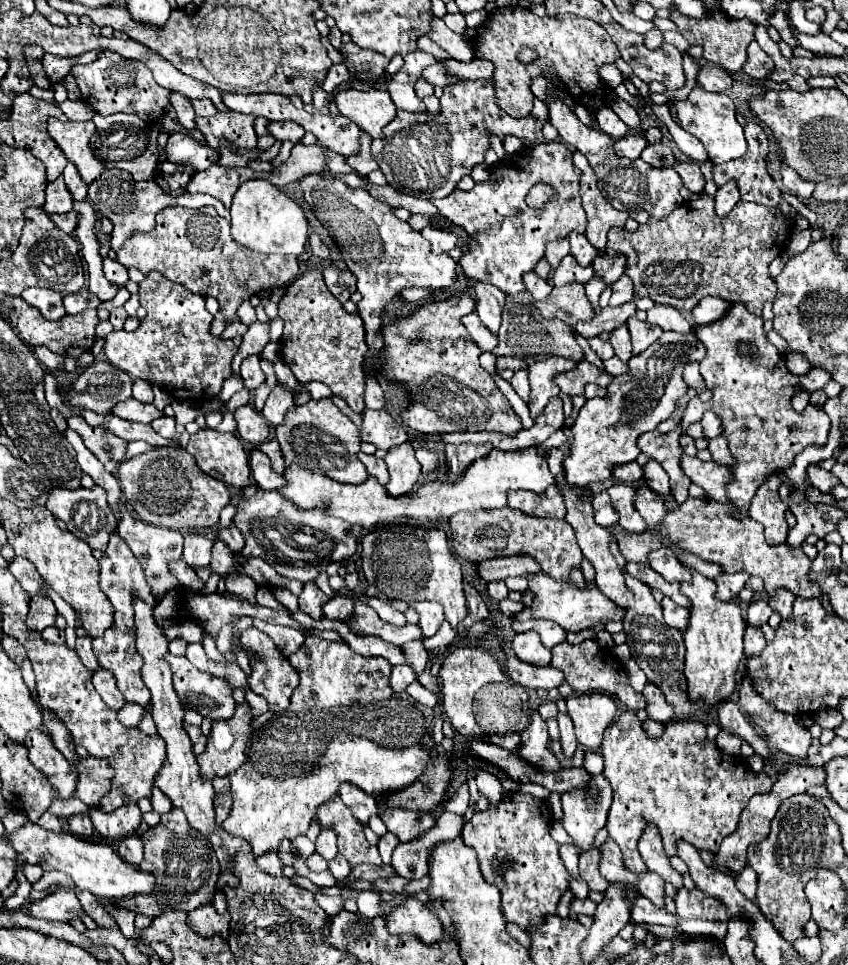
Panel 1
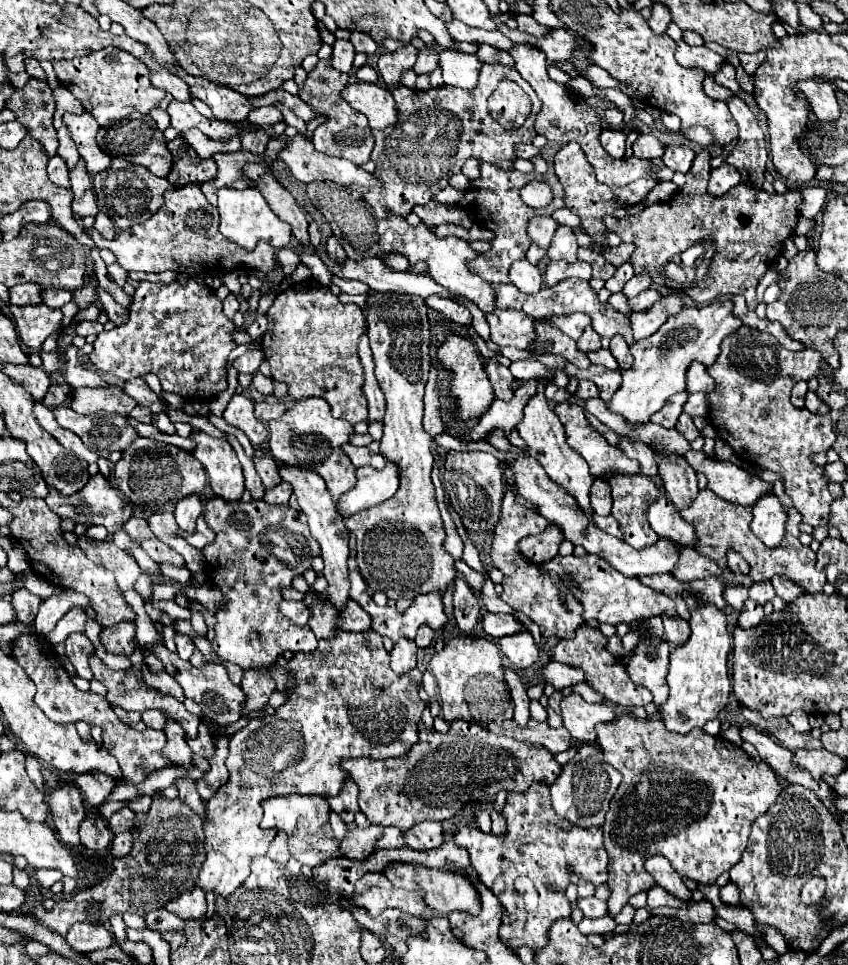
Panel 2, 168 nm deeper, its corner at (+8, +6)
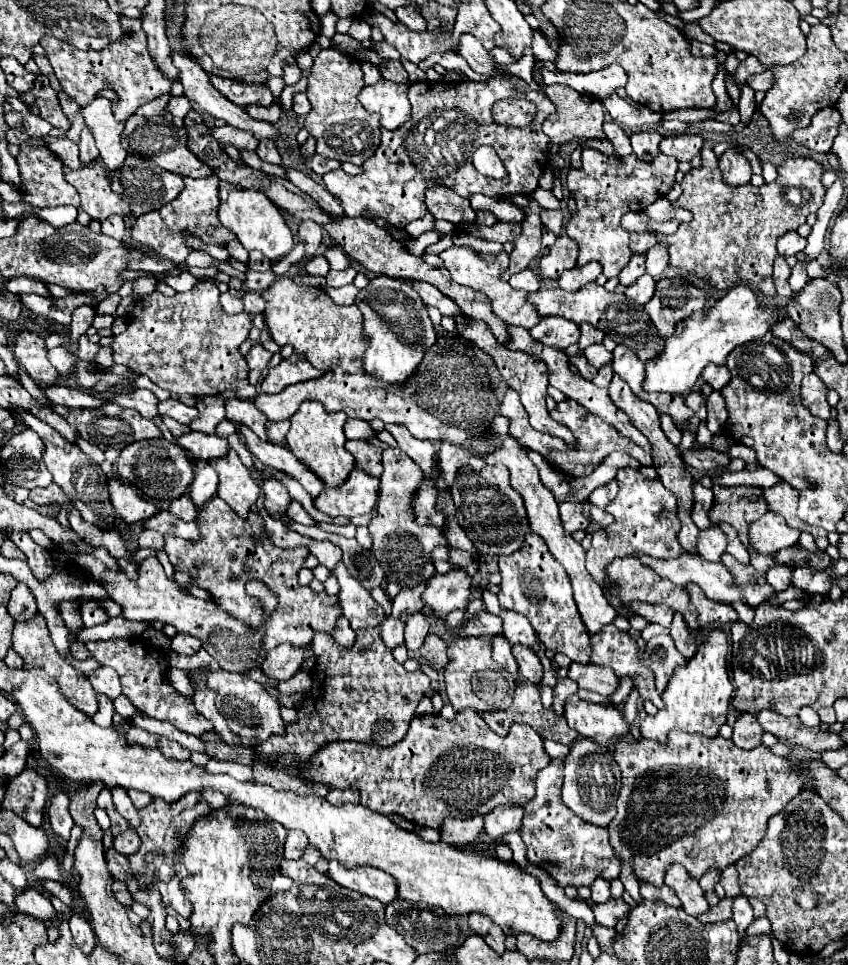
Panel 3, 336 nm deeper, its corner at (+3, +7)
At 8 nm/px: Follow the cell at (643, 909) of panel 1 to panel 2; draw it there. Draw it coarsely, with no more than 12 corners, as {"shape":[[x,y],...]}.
{"shape":[[690,901],[678,909],[678,919],[712,923],[716,919],[710,901]]}

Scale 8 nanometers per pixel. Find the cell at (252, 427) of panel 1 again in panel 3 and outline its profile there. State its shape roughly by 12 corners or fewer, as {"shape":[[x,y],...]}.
{"shape":[[227,400],[227,418],[267,440],[265,414],[253,400]]}

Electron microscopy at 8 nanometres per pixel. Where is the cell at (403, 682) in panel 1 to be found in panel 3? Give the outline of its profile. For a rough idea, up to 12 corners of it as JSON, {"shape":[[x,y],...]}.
{"shape":[[419,612],[405,624],[409,654],[421,648],[431,622]]}

